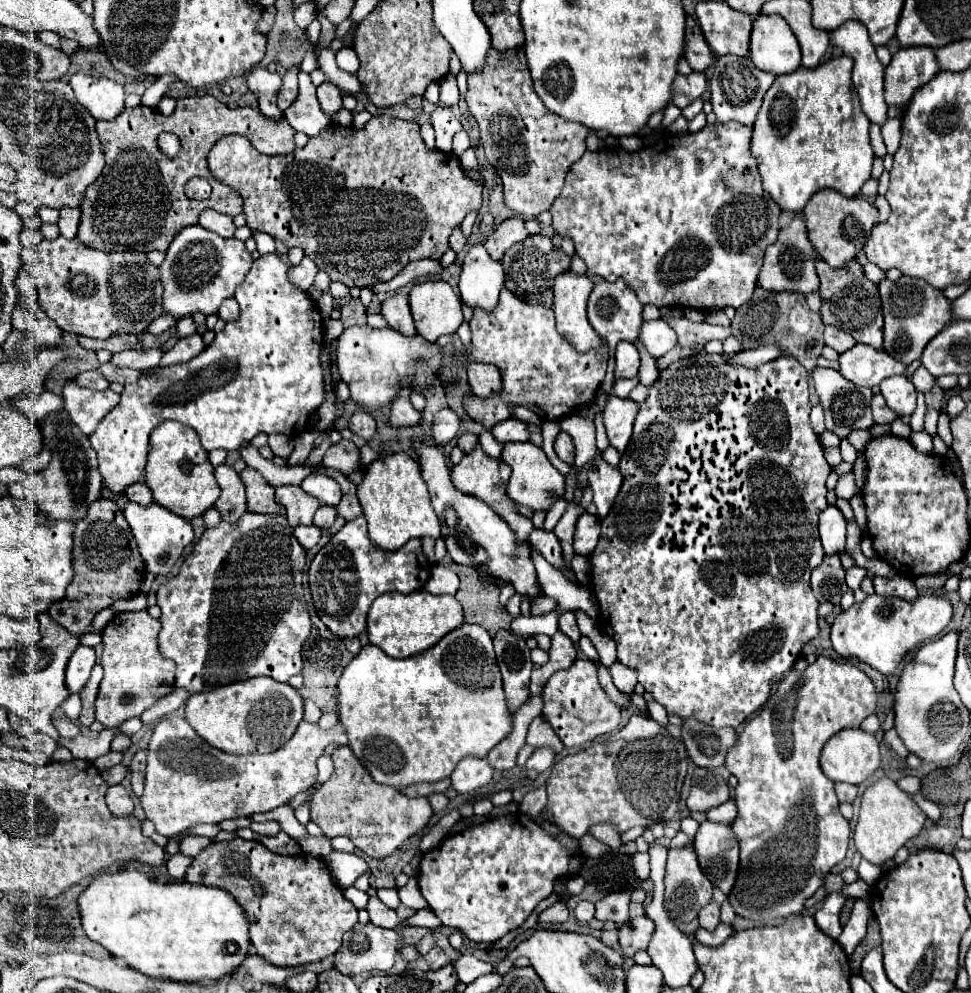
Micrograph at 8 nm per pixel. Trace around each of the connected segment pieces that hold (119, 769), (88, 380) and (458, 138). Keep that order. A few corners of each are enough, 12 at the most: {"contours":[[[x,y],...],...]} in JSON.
{"contours":[[[122,764],[104,770],[102,776],[108,786],[120,784],[126,776],[126,766]],[[82,372],[76,384],[94,390],[106,390],[110,382],[98,372]],[[464,130],[454,136],[454,154],[462,156],[470,146]]]}

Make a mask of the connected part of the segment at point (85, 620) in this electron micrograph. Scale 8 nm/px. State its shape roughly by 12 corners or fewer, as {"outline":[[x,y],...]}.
{"outline":[[114,500],[76,524],[74,578],[48,614],[90,632],[138,594],[144,560]]}

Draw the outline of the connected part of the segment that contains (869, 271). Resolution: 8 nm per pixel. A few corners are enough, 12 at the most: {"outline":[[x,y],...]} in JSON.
{"outline":[[876,264],[864,266],[864,274],[868,280],[878,284],[886,278],[886,272]]}

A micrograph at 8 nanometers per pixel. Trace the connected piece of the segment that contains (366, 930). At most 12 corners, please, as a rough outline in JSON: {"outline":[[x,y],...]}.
{"outline":[[356,924],[334,954],[348,976],[394,966],[400,936]]}

